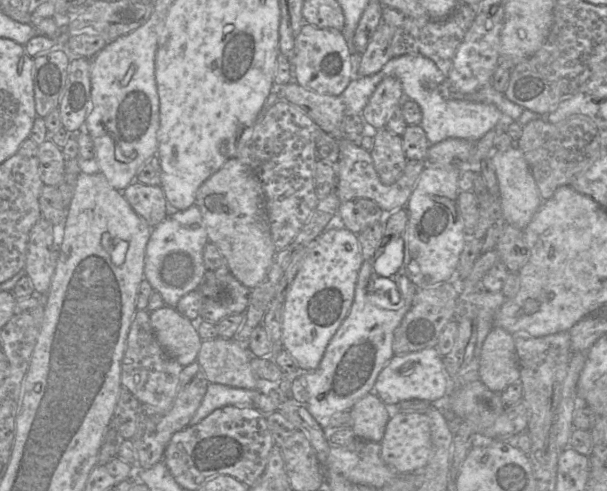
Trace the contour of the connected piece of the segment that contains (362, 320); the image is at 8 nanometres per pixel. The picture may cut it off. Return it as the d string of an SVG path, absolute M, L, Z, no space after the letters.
M372 259L363 260L350 311L330 339L317 369L302 371L297 368L293 373L285 373L274 363L272 357L252 357L250 361L253 373L261 380L261 389L272 388L283 378L303 378L308 394L305 406L326 431L332 415L349 411L360 398L373 390L378 374L394 356L394 332L411 308L417 291L416 286L406 277L402 266L395 273L396 277L377 276L371 266Z

